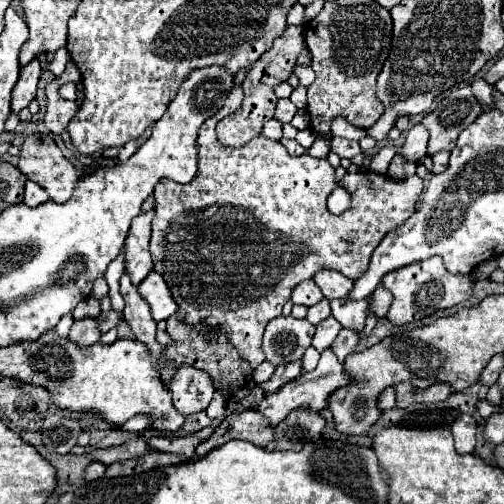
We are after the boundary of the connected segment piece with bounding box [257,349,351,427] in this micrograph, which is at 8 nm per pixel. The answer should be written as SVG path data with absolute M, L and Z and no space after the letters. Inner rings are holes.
M325 349L325 351L321 353L321 359L319 359L317 367L315 367L313 371L299 375L295 381L283 385L279 391L275 391L275 393L271 393L271 395L265 395L263 401L259 403L257 411L263 413L263 415L267 415L269 423L275 427L275 425L279 425L293 409L299 409L299 407L311 407L311 409L315 409L315 411L325 409L329 395L335 393L339 387L345 387L345 385L349 385L349 383L351 383L351 377L345 373L345 367L335 359L335 353L333 353L331 349Z

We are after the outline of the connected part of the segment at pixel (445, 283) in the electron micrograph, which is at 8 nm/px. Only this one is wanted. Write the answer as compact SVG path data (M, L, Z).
M439 255L423 259L423 261L415 261L407 267L399 267L395 271L389 271L381 283L393 293L393 305L387 313L387 319L393 325L405 325L405 323L429 317L435 311L455 307L473 295L471 277L459 275L459 273L449 273L443 265L443 259L439 259Z

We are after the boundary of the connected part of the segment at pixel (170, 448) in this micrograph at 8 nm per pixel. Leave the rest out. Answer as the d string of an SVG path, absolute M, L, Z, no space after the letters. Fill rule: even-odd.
M205 427L187 437L153 437L153 439L149 439L149 447L153 451L165 451L165 453L183 455L185 459L193 459L197 445L207 441L213 431L215 431L213 427Z

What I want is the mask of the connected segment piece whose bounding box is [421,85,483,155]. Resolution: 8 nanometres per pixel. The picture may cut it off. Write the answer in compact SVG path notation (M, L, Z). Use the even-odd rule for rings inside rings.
M471 85L451 89L421 121L431 133L429 155L435 155L437 151L453 151L459 133L467 129L481 111L483 105L475 99Z

